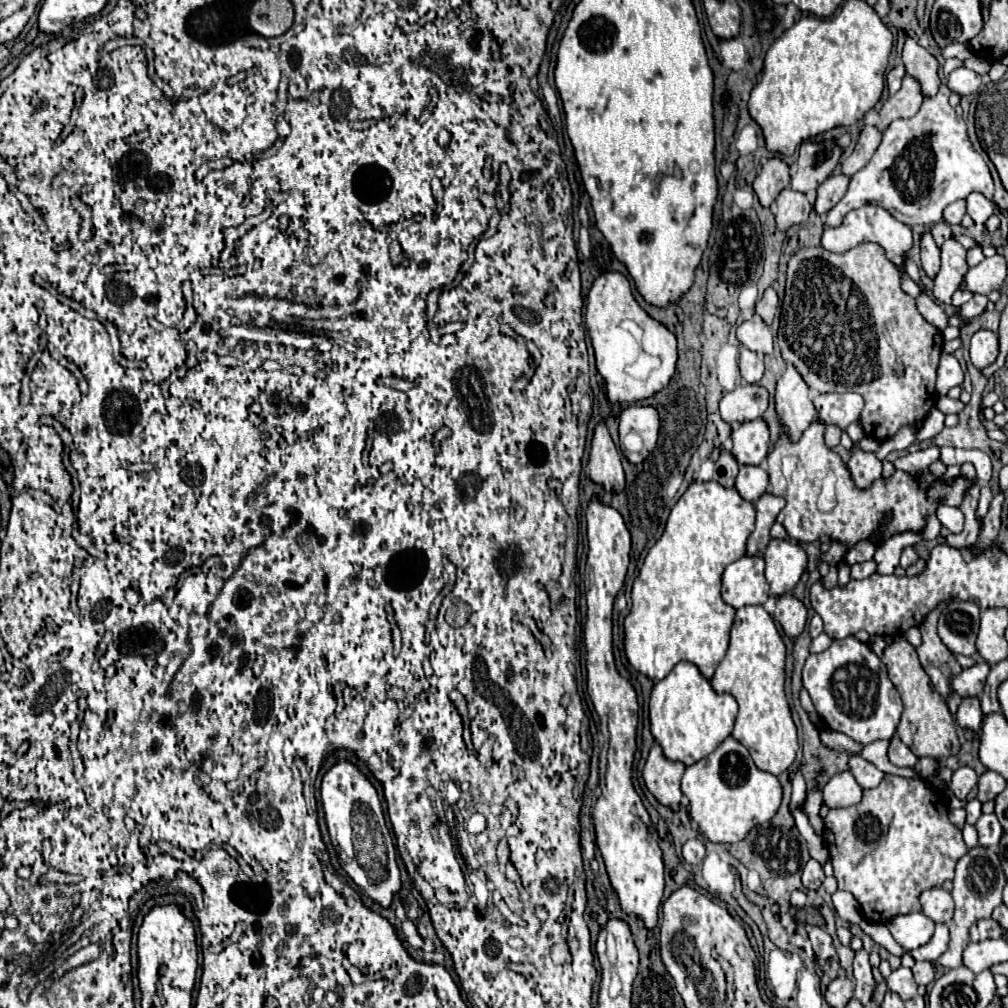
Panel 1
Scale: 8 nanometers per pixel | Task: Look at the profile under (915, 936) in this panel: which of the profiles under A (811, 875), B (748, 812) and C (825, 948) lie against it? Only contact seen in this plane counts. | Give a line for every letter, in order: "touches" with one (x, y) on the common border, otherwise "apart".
A: apart
B: apart
C: apart

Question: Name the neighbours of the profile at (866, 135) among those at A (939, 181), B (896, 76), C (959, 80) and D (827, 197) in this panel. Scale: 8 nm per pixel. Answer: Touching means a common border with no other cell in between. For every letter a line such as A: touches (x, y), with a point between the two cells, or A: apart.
A: touches (870, 157)
B: apart
C: apart
D: touches (843, 173)

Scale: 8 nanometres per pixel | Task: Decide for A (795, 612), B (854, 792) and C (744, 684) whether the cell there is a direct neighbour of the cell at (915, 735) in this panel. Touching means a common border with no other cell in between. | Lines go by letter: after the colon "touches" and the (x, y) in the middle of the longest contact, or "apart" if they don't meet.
A: apart
B: apart
C: apart

